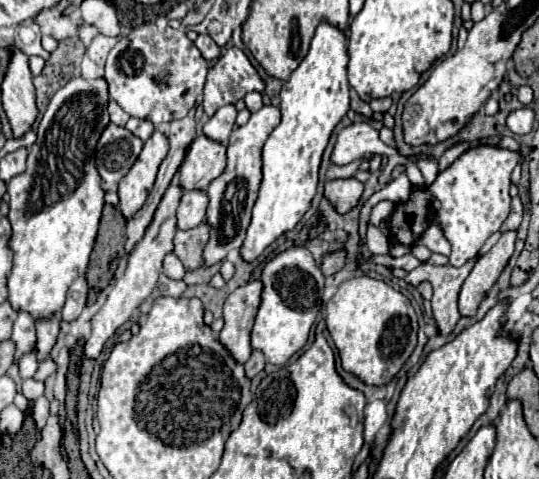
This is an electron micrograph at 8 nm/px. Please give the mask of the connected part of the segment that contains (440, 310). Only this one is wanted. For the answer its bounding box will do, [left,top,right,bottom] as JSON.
[405,257,479,335]

